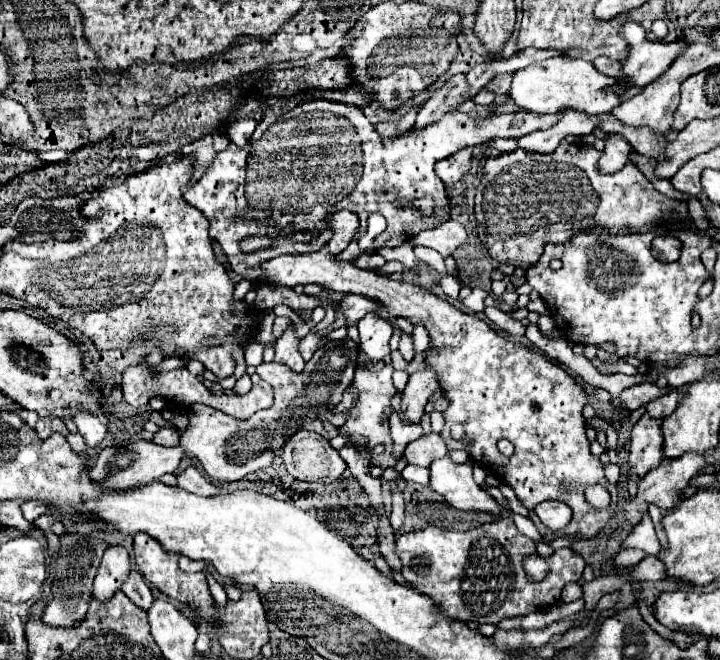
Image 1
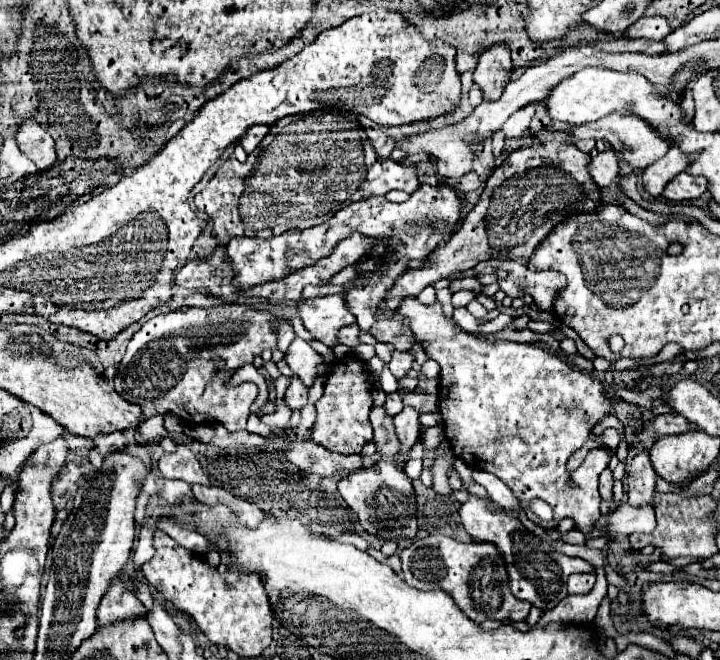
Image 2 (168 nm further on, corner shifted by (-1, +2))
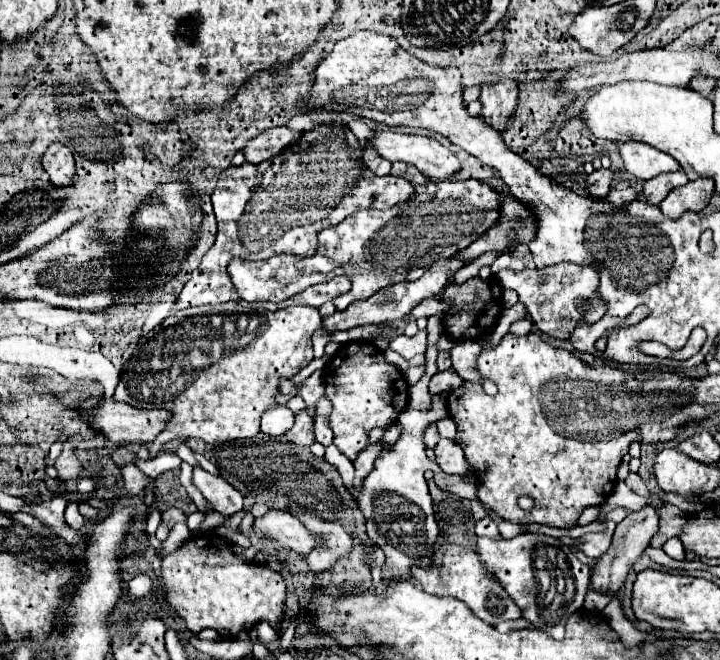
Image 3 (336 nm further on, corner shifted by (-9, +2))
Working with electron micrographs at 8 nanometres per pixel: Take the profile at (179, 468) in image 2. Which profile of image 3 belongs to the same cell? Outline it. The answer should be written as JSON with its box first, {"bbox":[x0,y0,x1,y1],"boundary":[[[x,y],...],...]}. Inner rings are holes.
{"bbox":[193,465,243,515],"boundary":[[[199,465],[193,467],[193,485],[203,493],[213,509],[223,515],[233,515],[243,507],[243,495],[235,487],[231,487],[223,477],[207,473]]]}

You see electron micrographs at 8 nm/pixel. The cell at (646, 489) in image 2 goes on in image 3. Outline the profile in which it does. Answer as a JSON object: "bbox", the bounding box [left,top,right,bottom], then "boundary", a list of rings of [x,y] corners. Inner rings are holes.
{"bbox":[591,505,659,593],"boundary":[[[645,505],[645,507],[641,507],[639,511],[629,513],[629,515],[617,525],[615,535],[613,535],[613,543],[611,543],[609,551],[599,557],[597,567],[591,571],[591,587],[597,589],[597,591],[609,589],[609,591],[617,593],[619,587],[623,585],[627,573],[631,571],[633,563],[635,563],[635,561],[639,559],[639,555],[649,547],[649,541],[651,541],[651,537],[657,533],[657,529],[659,529],[657,507]]]}

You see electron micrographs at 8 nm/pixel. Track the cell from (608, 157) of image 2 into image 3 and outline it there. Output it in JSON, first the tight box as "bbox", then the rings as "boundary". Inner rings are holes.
{"bbox":[587,167,615,199],"boundary":[[[601,167],[601,169],[593,171],[593,173],[587,177],[589,195],[593,195],[593,197],[597,197],[597,199],[605,197],[605,195],[611,191],[613,179],[615,179],[615,173],[613,173],[611,167],[609,167],[609,169],[603,169],[603,167]]]}

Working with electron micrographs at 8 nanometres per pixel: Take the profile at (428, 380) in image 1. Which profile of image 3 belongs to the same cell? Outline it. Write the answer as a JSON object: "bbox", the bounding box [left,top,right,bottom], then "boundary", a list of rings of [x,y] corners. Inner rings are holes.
{"bbox":[325,395,448,579],"boundary":[[[439,395],[432,397],[434,405],[427,411],[417,411],[409,406],[397,419],[401,427],[401,435],[395,441],[391,449],[383,449],[381,457],[375,461],[373,471],[363,479],[361,487],[355,487],[355,467],[353,463],[339,453],[339,449],[331,443],[325,447],[325,459],[335,465],[343,477],[343,485],[353,495],[359,511],[365,515],[367,535],[369,539],[385,551],[385,567],[383,567],[383,579],[401,579],[409,573],[411,565],[429,565],[429,557],[433,555],[433,543],[439,535],[439,527],[433,517],[433,503],[431,495],[427,491],[427,483],[423,473],[431,467],[435,467],[433,461],[425,455],[425,441],[423,433],[427,425],[448,417],[446,400]]]}

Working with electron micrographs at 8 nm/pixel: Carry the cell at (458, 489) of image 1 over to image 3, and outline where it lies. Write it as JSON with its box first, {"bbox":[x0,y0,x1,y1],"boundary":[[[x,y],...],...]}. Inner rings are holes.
{"bbox":[477,533,591,639],"boundary":[[[521,533],[513,539],[477,537],[477,553],[485,569],[495,573],[533,627],[547,631],[553,639],[565,635],[565,621],[581,609],[591,583],[591,569],[583,565],[565,543],[537,533]]]}

